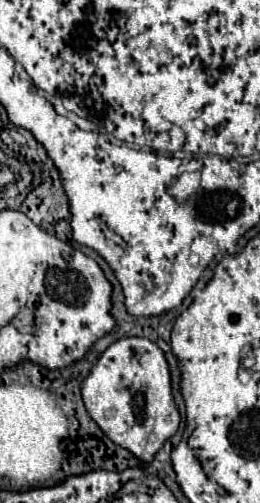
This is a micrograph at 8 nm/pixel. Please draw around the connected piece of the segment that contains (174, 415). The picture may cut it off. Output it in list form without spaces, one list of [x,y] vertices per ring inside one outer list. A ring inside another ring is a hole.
[[[123,339],[107,347],[83,385],[85,405],[91,419],[105,429],[105,435],[137,457],[153,457],[178,430],[180,413],[171,395],[171,375],[163,351],[149,339]]]

